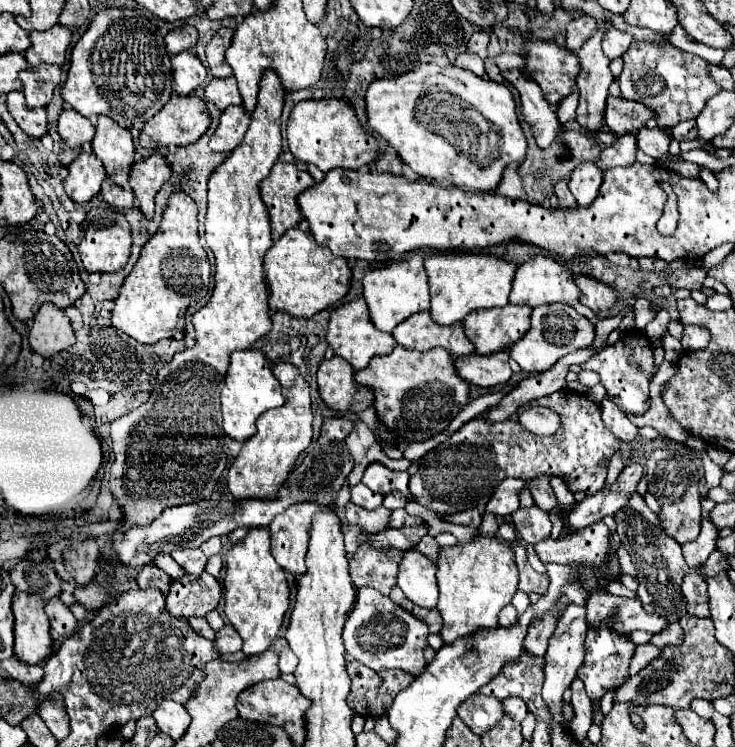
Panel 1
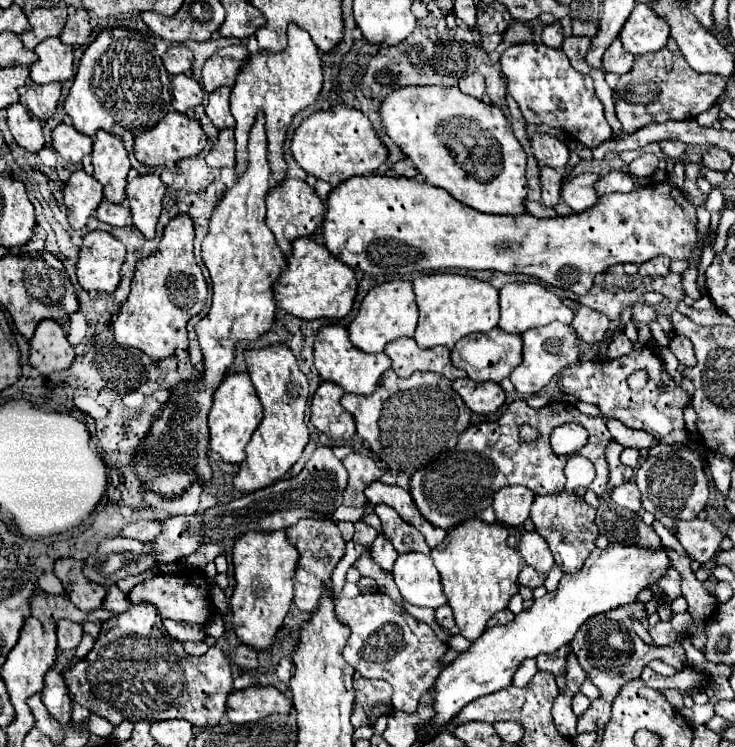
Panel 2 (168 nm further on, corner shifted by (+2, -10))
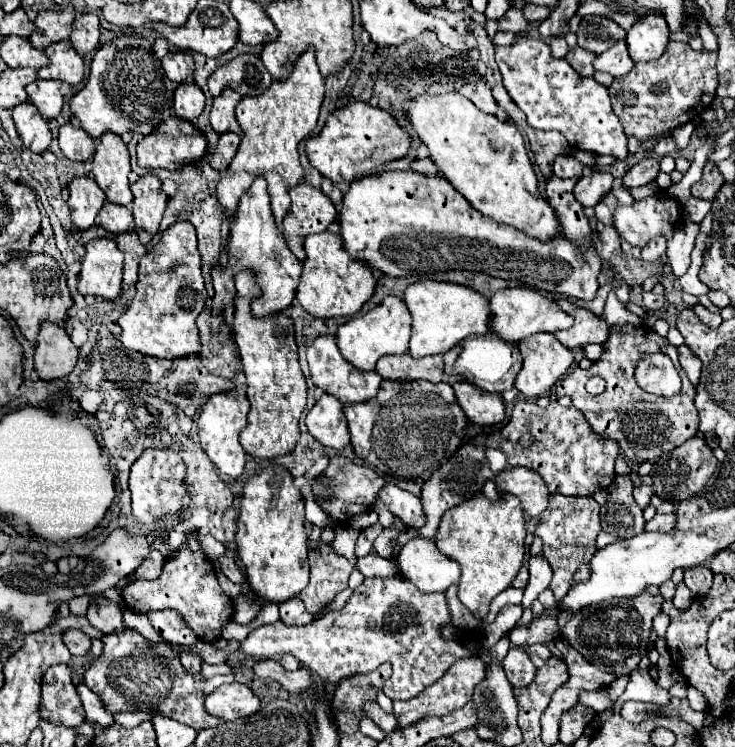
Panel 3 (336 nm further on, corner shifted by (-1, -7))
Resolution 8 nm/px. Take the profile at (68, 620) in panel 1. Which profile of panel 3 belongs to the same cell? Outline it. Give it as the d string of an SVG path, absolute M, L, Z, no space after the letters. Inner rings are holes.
M68 629L62 639L74 657L82 657L90 653L90 637L86 637L80 629Z

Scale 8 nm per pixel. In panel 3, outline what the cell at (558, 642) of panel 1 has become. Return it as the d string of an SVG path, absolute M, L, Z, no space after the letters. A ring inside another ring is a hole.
M528 645L528 647L524 647L524 651L528 653L530 661L532 661L536 667L542 667L542 665L546 663L546 659L552 655L546 645Z

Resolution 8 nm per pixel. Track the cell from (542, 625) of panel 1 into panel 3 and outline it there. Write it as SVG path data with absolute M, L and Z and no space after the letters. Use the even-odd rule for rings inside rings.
M512 647L508 651L508 655L502 661L502 667L506 671L508 681L514 687L526 687L526 685L530 685L534 681L536 667L532 665L532 661L526 657L526 653L520 647Z

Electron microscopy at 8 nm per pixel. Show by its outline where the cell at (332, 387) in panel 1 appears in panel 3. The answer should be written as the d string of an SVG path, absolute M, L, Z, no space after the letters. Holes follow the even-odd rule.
M322 395L320 401L306 415L308 433L326 447L344 449L350 443L346 433L346 419L342 417L342 403L336 397Z

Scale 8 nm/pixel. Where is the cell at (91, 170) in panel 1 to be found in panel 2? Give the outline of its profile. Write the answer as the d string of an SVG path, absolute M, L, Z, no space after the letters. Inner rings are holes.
M77 170L67 180L63 196L67 206L67 220L75 230L79 230L87 224L89 216L93 216L101 204L103 186L85 170Z

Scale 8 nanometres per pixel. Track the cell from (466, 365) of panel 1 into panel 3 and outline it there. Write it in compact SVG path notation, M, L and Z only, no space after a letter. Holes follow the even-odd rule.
M454 383L458 405L474 425L498 425L504 419L504 401L498 393L482 393L470 383Z

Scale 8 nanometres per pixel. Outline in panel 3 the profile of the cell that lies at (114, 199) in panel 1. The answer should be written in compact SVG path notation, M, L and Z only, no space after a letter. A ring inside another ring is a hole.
M106 203L98 215L98 223L100 227L104 227L106 231L114 233L114 235L120 235L120 233L126 233L130 231L132 227L132 213L128 207L122 207L122 205L114 205L114 203Z

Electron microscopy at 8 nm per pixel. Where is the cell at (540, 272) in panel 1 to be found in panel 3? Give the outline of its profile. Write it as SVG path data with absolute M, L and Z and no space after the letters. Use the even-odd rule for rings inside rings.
M514 287L514 289L500 289L490 297L490 329L508 343L518 343L534 333L556 333L560 329L568 329L572 325L572 317L564 313L556 301L546 297L544 293L530 289L530 287Z

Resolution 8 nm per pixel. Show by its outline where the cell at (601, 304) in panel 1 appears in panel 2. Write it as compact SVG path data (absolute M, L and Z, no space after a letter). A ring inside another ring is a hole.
M581 304L573 306L573 308L575 308L575 318L573 318L571 326L577 330L579 338L585 342L591 342L591 344L599 344L607 336L609 318L601 312L593 312L593 310L581 312L579 310L579 308L583 308Z

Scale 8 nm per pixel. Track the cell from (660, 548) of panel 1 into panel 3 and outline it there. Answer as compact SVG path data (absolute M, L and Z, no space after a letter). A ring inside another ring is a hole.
M616 477L618 489L608 493L608 501L600 509L602 519L602 531L620 537L630 539L644 531L644 517L642 509L636 505L632 497L632 481L630 477Z

